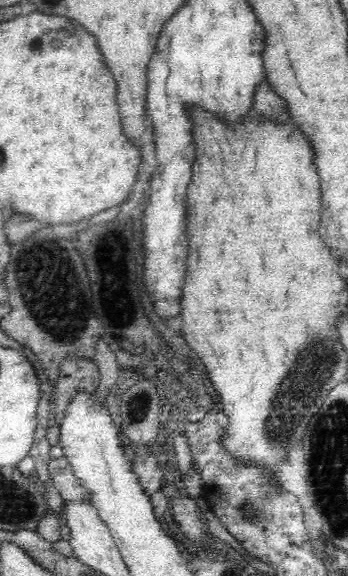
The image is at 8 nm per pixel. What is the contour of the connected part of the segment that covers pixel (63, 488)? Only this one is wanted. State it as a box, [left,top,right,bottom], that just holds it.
[48,457,88,500]

